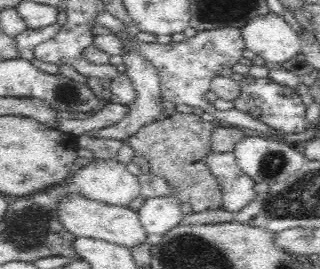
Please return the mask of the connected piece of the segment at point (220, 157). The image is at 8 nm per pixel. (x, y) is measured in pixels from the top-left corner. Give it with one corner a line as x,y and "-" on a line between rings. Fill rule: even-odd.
211,151
204,162
221,187
225,211
235,215
255,197
254,181
240,170
232,152

